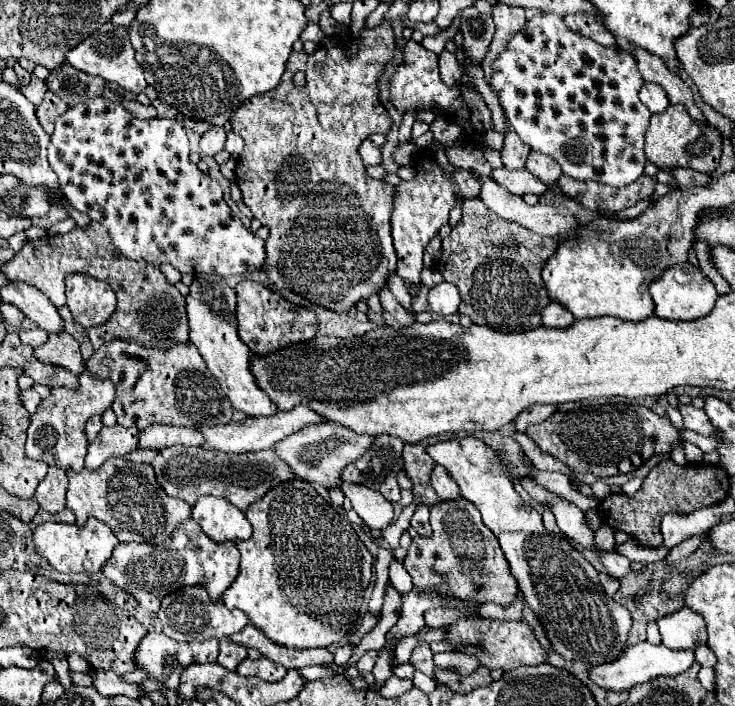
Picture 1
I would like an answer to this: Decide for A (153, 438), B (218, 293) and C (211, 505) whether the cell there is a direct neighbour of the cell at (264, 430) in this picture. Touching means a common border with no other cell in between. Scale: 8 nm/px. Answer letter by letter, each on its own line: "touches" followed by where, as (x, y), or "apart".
A: touches (201, 435)
B: touches (263, 416)
C: apart

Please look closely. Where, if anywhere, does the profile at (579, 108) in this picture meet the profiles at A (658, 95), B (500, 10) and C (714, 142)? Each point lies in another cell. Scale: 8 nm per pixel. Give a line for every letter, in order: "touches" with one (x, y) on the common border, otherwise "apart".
A: touches (642, 101)
B: touches (504, 48)
C: touches (644, 138)

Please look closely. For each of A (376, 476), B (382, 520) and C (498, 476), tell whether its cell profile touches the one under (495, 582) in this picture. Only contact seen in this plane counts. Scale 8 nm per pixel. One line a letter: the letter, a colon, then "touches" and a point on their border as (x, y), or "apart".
A: apart
B: apart
C: touches (497, 541)

